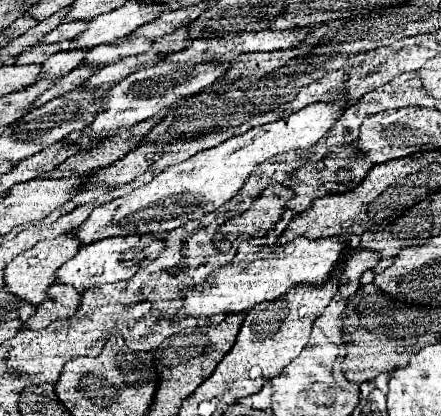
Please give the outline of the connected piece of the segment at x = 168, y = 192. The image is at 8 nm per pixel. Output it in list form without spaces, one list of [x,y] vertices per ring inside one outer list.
[[[344,102],[330,104],[310,104],[284,120],[252,128],[240,136],[228,138],[226,142],[194,154],[186,162],[174,164],[154,176],[152,182],[142,184],[126,196],[120,196],[108,204],[96,206],[88,220],[84,220],[74,236],[80,244],[92,244],[110,236],[132,236],[132,234],[152,234],[162,236],[188,220],[200,220],[204,214],[218,210],[226,200],[230,200],[244,184],[244,180],[254,172],[254,168],[276,154],[288,152],[292,148],[308,148],[316,144],[330,126],[340,118]]]

